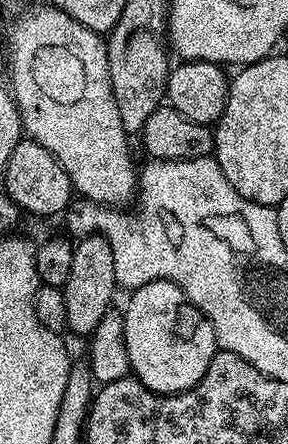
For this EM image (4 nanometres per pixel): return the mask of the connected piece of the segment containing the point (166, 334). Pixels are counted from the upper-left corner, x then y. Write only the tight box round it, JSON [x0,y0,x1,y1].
[124,280,219,396]

